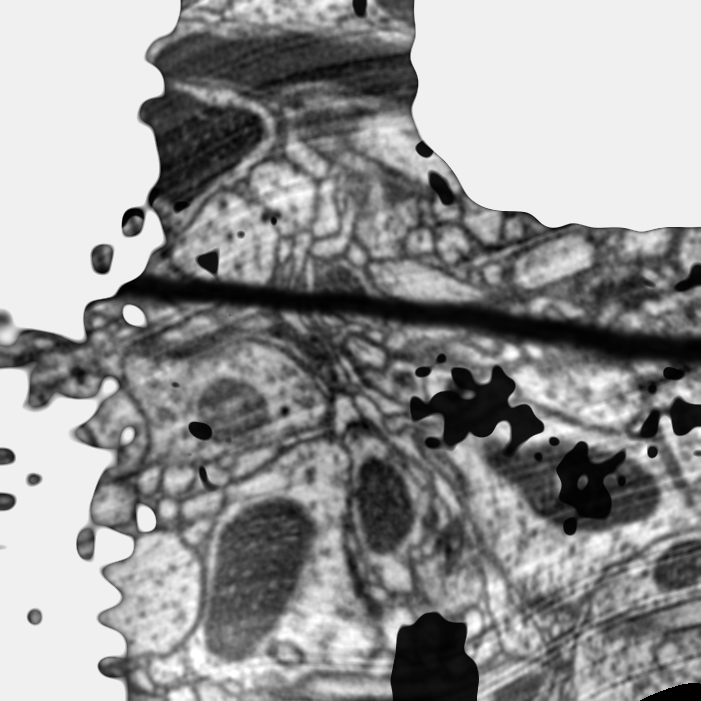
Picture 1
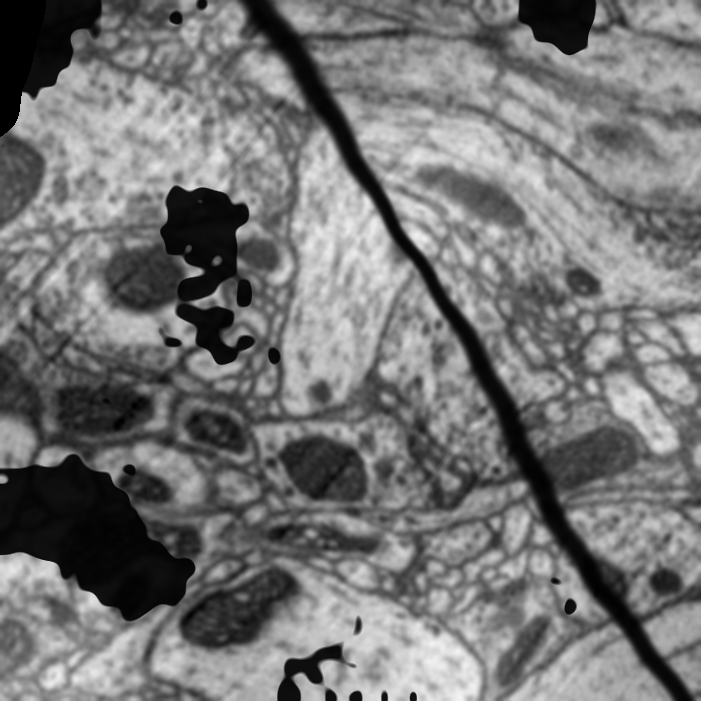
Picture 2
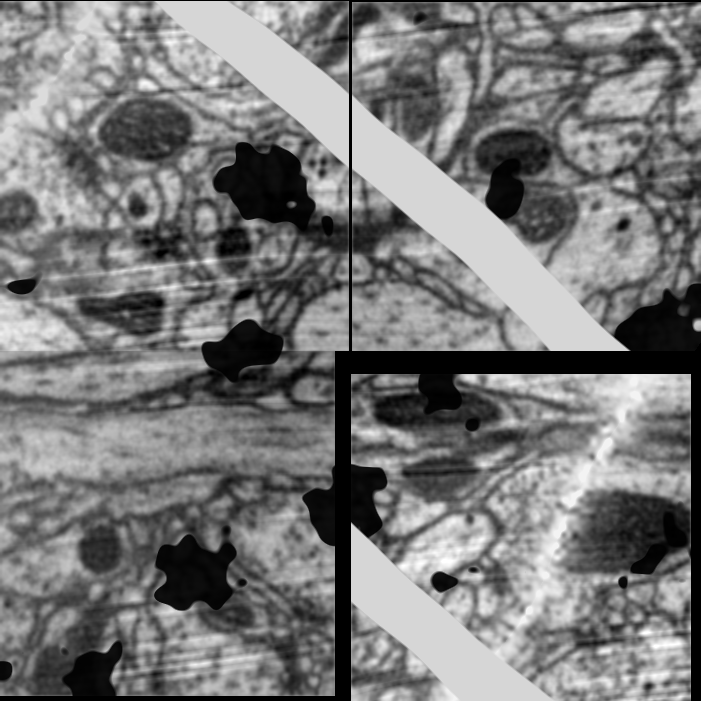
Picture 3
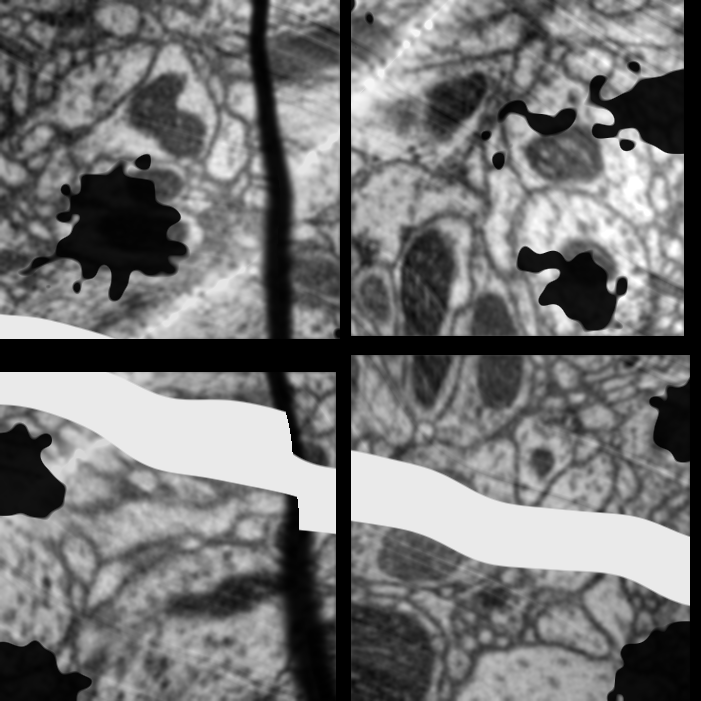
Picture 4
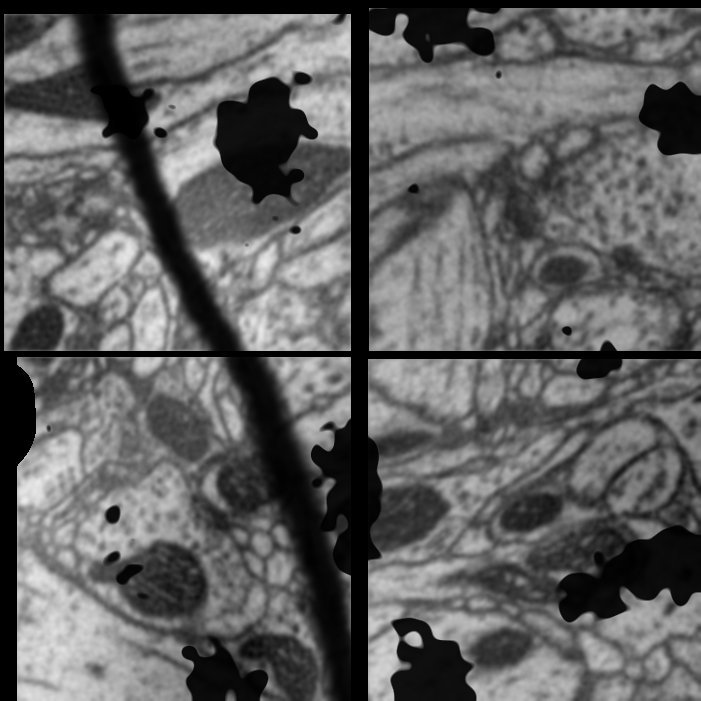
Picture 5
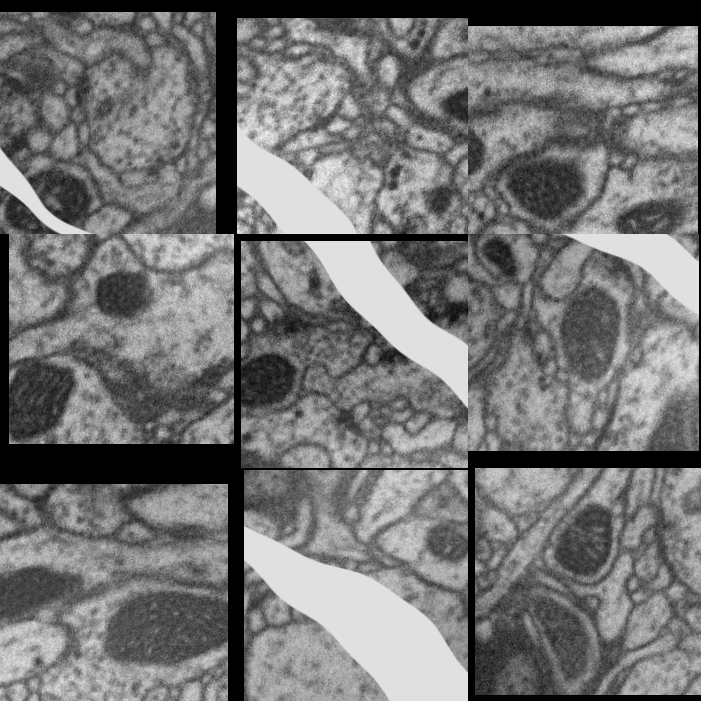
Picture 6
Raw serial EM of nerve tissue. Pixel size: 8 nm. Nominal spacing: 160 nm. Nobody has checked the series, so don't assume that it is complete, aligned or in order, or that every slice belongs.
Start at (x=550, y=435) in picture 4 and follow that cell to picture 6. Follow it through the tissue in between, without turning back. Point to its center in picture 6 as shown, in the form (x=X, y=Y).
(x=655, y=686)

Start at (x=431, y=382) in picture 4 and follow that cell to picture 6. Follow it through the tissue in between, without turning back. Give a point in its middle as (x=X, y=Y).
(x=586, y=543)

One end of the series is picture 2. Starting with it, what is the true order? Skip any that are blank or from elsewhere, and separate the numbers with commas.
2, 5, 3, 6, 1, 4

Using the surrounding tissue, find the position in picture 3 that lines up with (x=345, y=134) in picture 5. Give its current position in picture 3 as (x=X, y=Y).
(x=0, y=460)

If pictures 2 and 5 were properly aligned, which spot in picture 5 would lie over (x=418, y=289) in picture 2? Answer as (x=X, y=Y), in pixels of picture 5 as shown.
(x=295, y=343)

